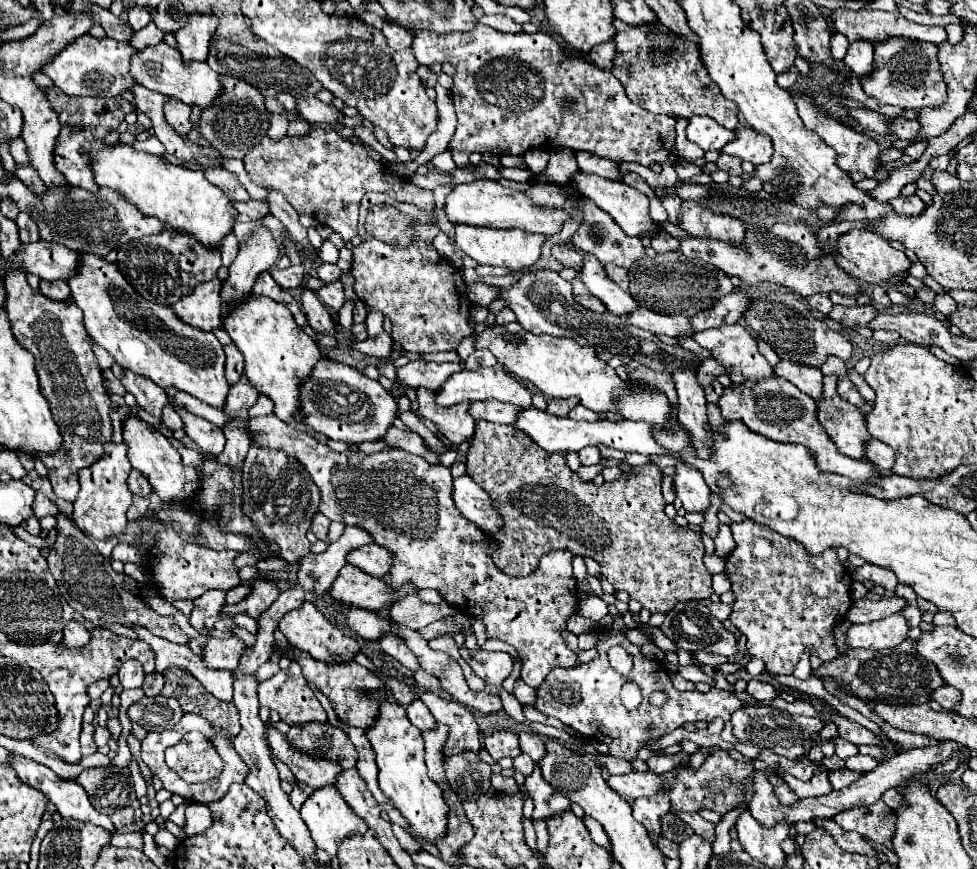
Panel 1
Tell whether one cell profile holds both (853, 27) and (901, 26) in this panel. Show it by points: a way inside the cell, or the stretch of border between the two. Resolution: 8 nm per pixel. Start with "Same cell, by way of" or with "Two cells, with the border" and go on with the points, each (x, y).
Same cell, by way of (877, 26)

